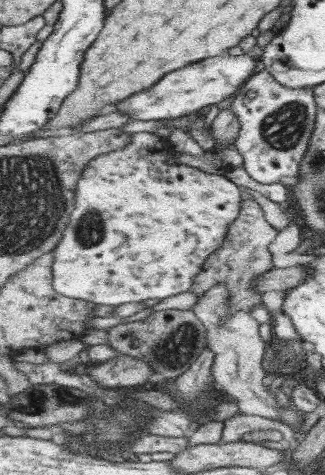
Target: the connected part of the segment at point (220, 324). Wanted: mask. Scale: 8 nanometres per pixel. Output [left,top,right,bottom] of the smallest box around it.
[192,285,303,431]

